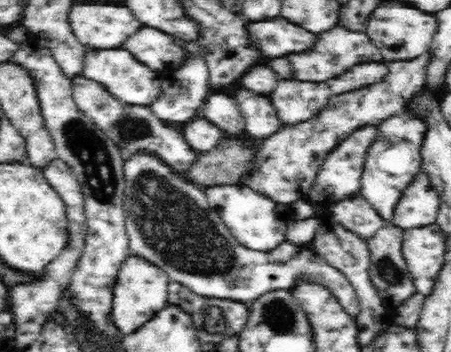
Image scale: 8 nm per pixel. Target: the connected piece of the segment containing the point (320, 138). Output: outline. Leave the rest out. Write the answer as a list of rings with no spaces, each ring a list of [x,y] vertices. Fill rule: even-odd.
[[[433,52],[422,53],[411,61],[392,61],[387,64],[388,74],[381,83],[345,93],[343,97],[335,97],[335,101],[331,101],[331,105],[327,105],[327,109],[323,109],[323,113],[319,113],[315,121],[307,121],[307,125],[287,125],[273,136],[261,140],[256,158],[257,169],[251,172],[251,177],[245,177],[241,185],[247,185],[253,191],[283,205],[306,198],[317,173],[337,145],[367,125],[378,127],[389,117],[401,114],[416,95],[426,90],[427,67],[431,63],[431,57]]]

